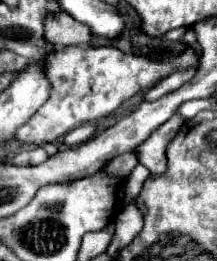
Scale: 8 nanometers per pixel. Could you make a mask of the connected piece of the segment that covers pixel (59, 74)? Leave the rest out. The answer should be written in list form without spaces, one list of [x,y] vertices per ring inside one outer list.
[[[68,46],[48,56],[46,74],[52,84],[52,94],[40,110],[16,130],[16,138],[26,144],[46,144],[64,138],[70,130],[84,122],[100,120],[120,108],[134,94],[152,88],[172,72],[182,72],[200,66],[200,52],[186,48],[178,54],[154,60],[142,54],[126,54],[116,46]]]

